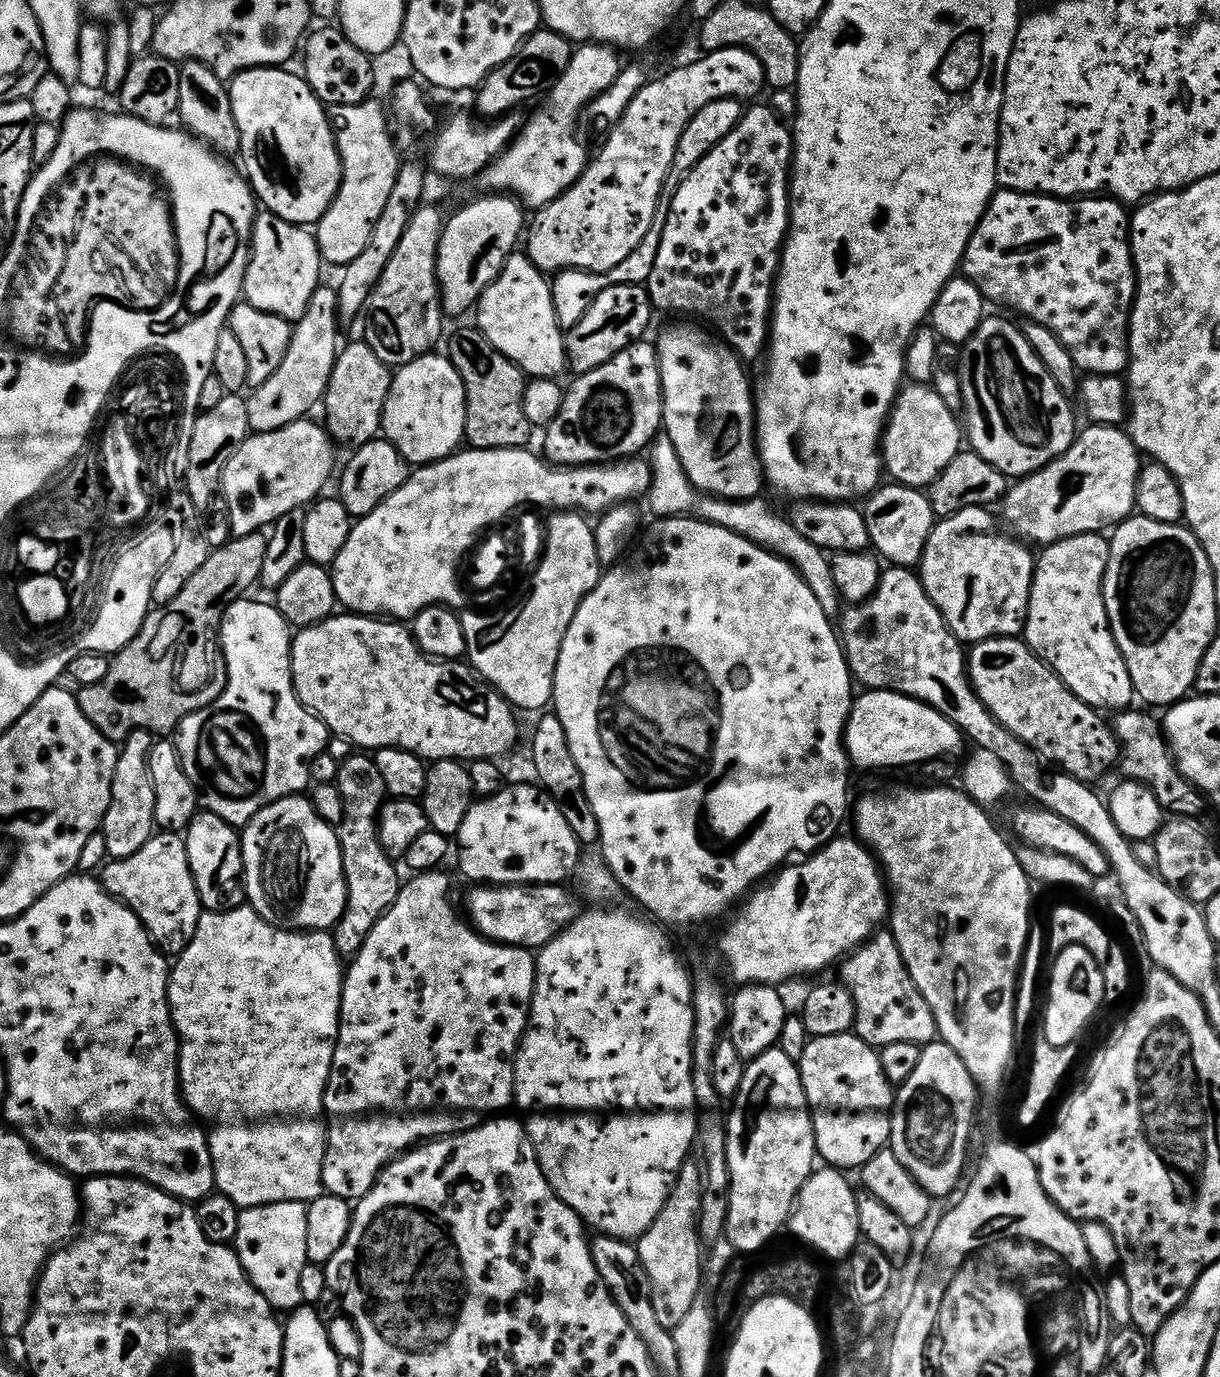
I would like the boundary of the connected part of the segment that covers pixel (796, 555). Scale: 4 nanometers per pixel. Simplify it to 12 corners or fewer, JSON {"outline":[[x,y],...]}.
{"outline":[[666,434],[651,445],[653,517],[709,520],[794,565],[829,618],[840,592],[823,548],[764,498],[721,500],[686,478]]}

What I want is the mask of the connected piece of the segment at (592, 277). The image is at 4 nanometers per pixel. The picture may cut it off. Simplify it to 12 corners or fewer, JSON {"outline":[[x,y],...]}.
{"outline":[[710,102],[681,131],[650,234],[607,274],[555,273],[561,328],[610,285],[644,284],[672,205],[694,166],[740,125],[745,105]]}

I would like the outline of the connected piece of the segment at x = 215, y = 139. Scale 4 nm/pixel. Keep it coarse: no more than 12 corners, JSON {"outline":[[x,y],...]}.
{"outline":[[197,60],[180,64],[178,120],[221,157],[240,135],[229,85]]}

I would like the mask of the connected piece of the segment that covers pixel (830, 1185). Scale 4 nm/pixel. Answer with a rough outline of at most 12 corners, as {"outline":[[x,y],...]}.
{"outline":[[817,1167],[790,1229],[840,1262],[862,1240],[858,1192],[839,1168]]}

